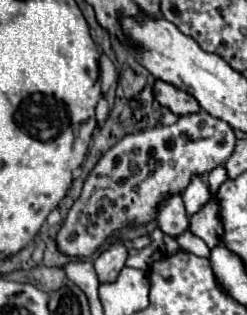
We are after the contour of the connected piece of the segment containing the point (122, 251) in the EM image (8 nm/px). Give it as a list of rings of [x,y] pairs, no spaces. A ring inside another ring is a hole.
[[[122,241],[112,243],[112,245],[94,261],[98,279],[100,279],[100,281],[114,281],[114,279],[116,279],[116,273],[120,273],[120,269],[126,265],[126,259],[128,259],[128,249],[126,249],[126,245],[124,245]]]

